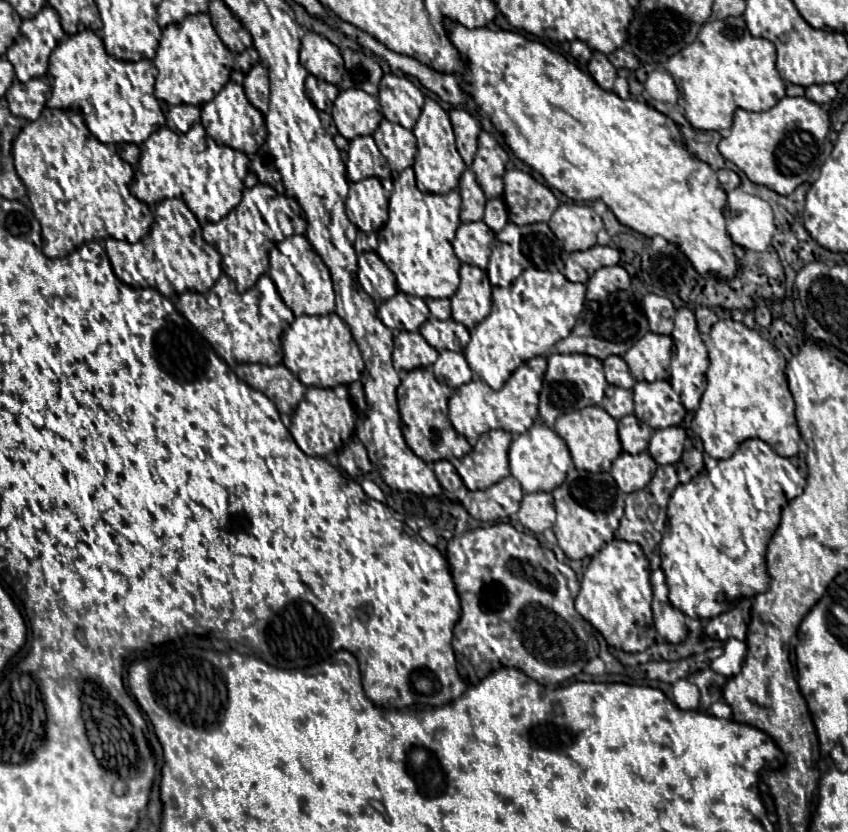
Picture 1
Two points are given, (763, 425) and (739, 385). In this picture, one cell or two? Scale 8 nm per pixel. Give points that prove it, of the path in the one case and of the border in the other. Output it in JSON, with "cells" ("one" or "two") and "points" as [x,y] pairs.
{"cells":"one","points":[[766,425],[772,419]]}

